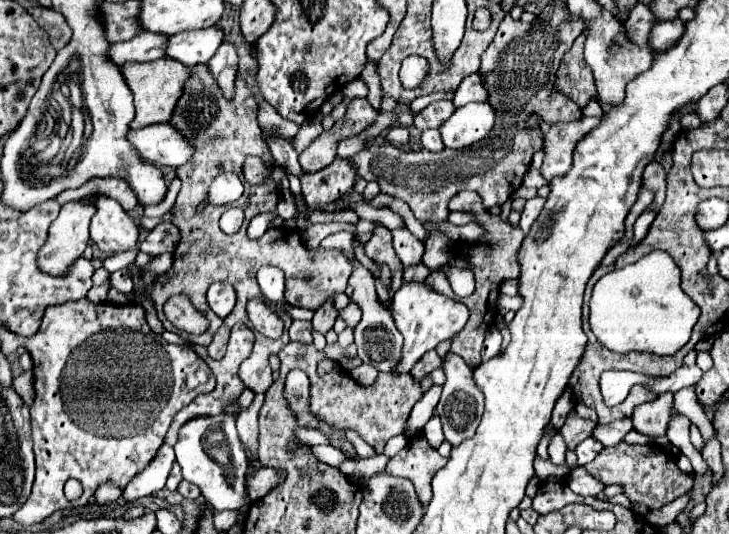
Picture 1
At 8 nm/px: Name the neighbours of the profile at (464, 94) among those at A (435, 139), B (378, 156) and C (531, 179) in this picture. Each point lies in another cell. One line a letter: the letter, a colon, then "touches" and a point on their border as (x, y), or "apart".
A: apart
B: touches (484, 82)
C: apart

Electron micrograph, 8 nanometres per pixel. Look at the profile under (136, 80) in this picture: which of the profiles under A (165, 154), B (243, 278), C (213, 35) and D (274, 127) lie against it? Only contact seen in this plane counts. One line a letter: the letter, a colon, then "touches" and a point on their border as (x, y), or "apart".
A: touches (150, 125)
B: touches (180, 96)
C: touches (178, 61)
D: apart

